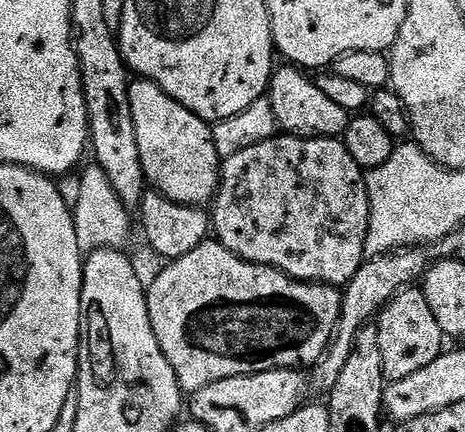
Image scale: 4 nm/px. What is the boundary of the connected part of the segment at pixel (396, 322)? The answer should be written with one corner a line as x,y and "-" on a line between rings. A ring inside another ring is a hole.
407,288
394,295
377,315
376,325
380,336
382,373
390,382
420,372
420,368
426,368
443,353
442,329
436,316
432,316
432,308
428,308
428,300
421,289

